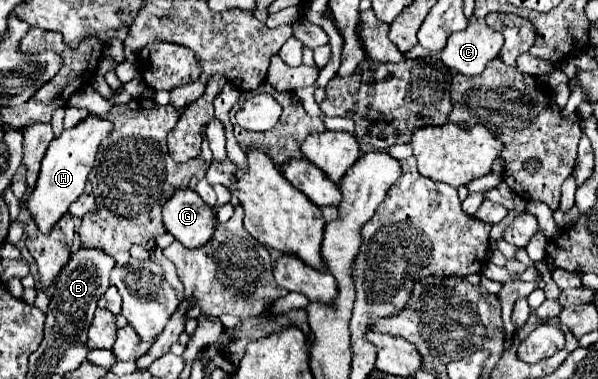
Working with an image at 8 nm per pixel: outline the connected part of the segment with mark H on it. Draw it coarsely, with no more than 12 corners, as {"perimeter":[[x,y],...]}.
{"perimeter":[[88,113],[50,143],[28,211],[44,233],[84,193],[112,121]]}

